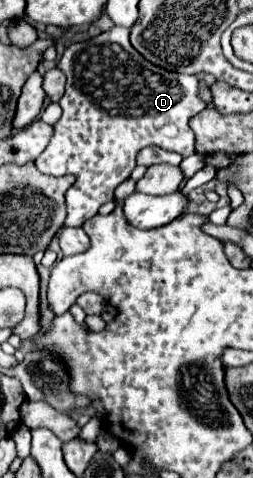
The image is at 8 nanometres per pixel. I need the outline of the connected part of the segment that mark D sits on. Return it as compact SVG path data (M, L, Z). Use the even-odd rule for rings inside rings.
M113 27L89 41L73 43L65 49L57 67L65 73L67 85L65 95L59 105L63 109L61 119L55 123L55 133L47 149L37 157L35 165L47 175L75 175L77 181L65 193L67 217L65 227L81 227L87 219L97 215L97 209L113 201L113 191L117 185L127 181L135 169L135 155L147 147L161 147L167 151L181 153L181 157L191 157L195 153L195 135L189 127L189 120L207 107L199 95L199 81L193 75L183 75L177 71L165 71L149 63L141 53L137 53L129 43L129 29Z

